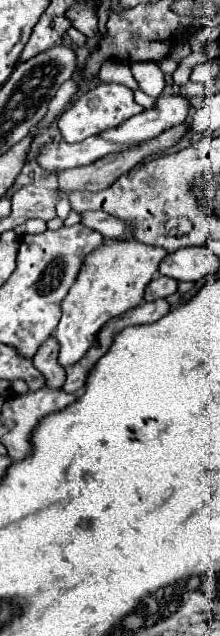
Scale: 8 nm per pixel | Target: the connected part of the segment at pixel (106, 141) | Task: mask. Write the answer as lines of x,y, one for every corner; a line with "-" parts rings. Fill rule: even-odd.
161,96
161,108
153,106
133,118
129,118
129,122
123,122
121,126
115,126
113,130
105,130
101,134
95,134
93,138
85,138
85,142
77,142
77,144
69,144
65,140
61,142
51,142
51,144
43,144
37,156
37,164
47,170
47,172
61,172
61,170
69,170
69,168
77,168
77,166
85,166
95,162
101,156
107,156
111,152
123,152
129,150
133,146
137,146
143,140
155,138
157,134
161,134
163,130
177,126
185,120
187,110
189,110
189,102
183,96

